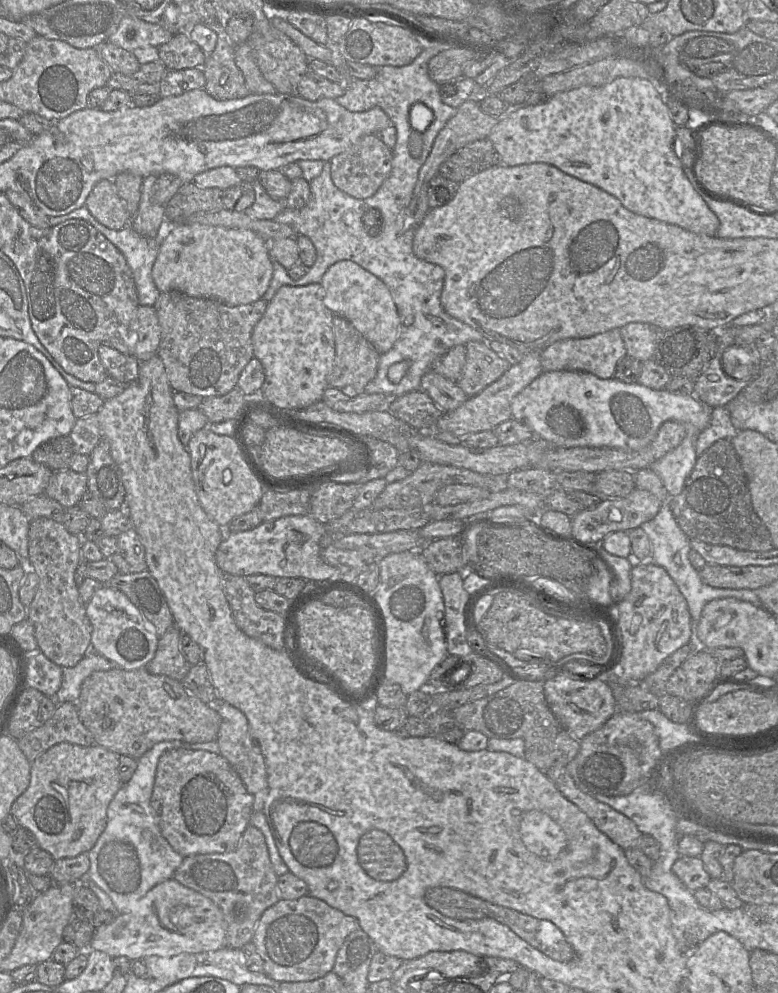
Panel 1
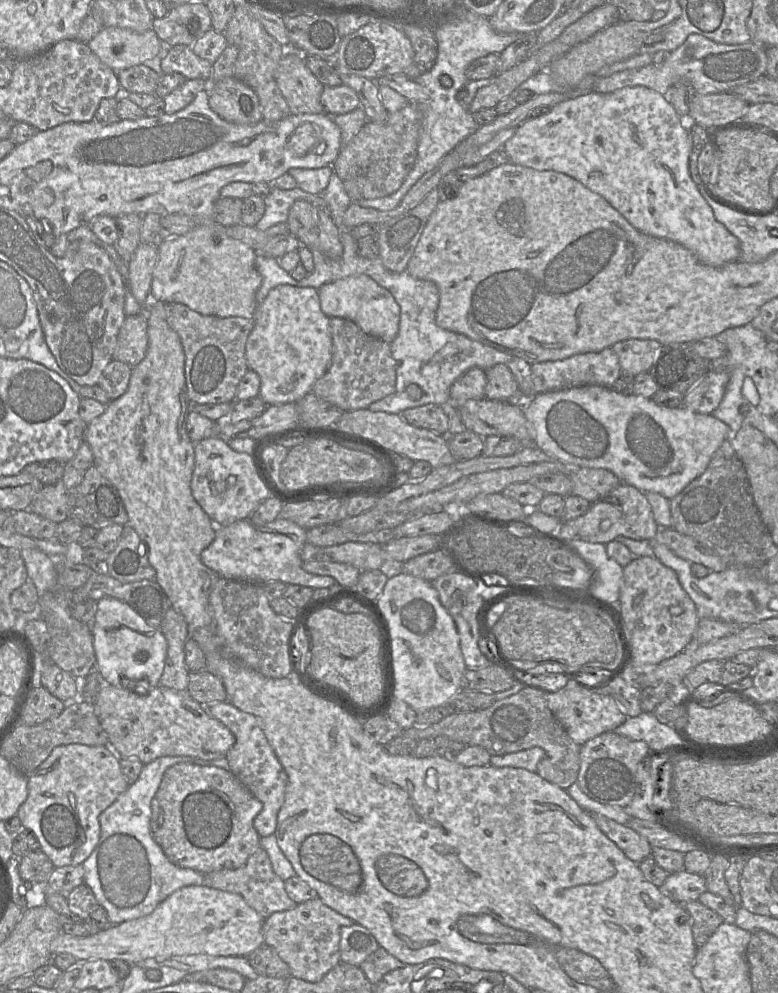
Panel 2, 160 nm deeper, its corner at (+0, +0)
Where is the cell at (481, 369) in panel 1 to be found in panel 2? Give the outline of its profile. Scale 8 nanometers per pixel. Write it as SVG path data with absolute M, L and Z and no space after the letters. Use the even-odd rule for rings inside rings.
M496 364L485 370L485 374L487 378L485 398L512 404L524 403L518 384L506 364Z

